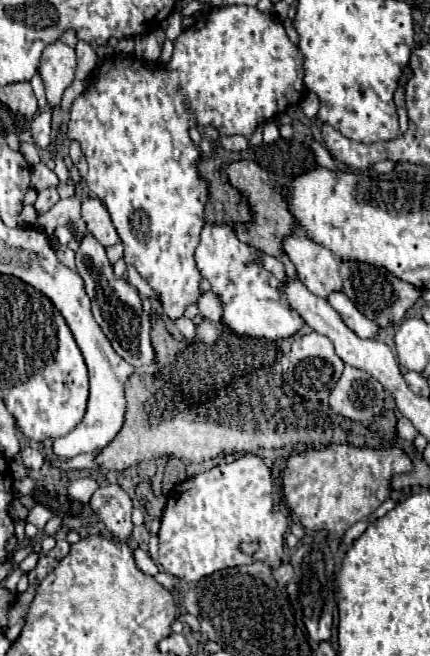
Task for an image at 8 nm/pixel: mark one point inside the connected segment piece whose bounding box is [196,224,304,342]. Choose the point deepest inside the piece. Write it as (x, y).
(253, 306)

